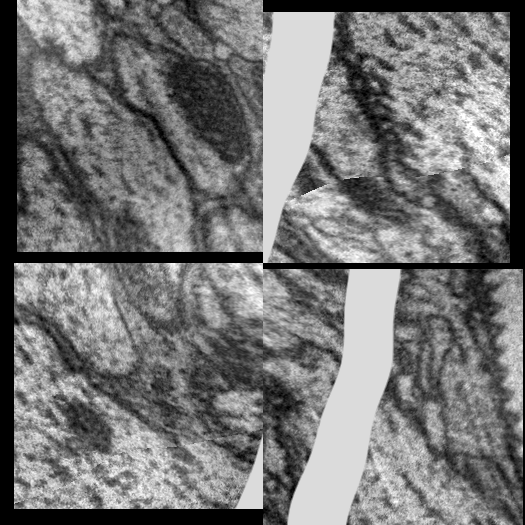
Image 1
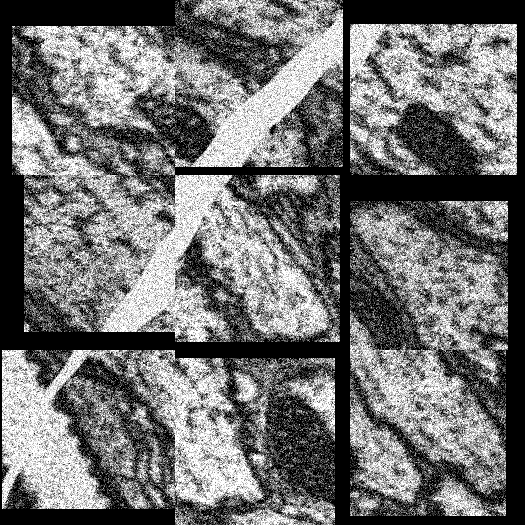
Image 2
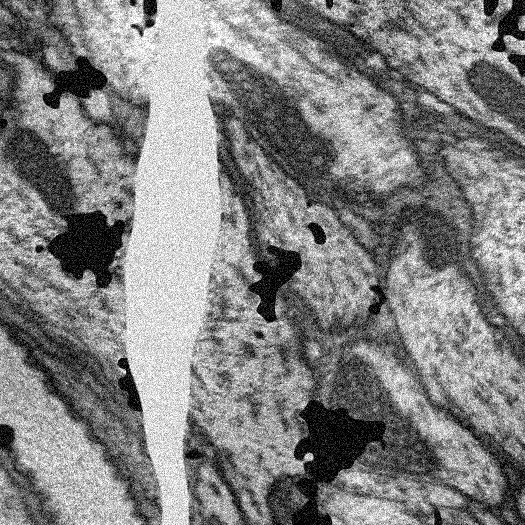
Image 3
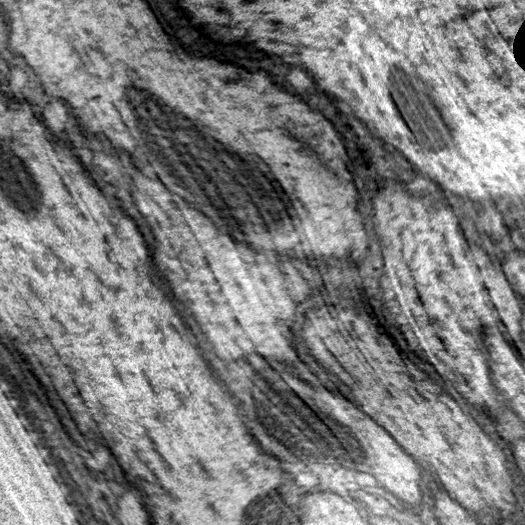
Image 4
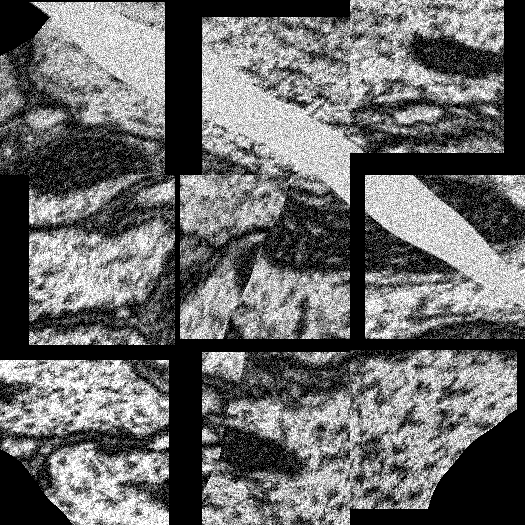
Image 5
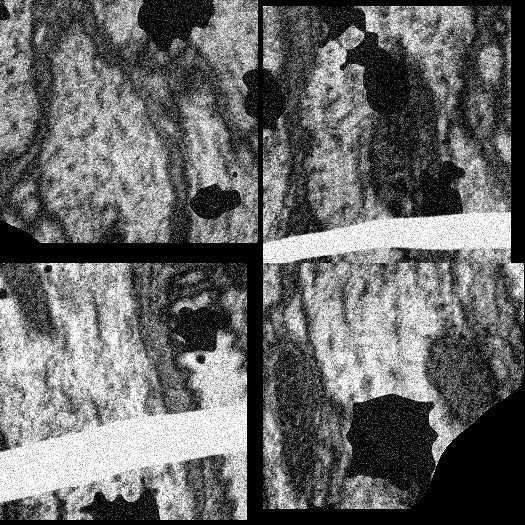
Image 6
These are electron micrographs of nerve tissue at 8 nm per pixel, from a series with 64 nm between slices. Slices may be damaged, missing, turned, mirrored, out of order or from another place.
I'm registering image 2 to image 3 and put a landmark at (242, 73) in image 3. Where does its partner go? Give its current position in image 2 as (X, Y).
(174, 116)

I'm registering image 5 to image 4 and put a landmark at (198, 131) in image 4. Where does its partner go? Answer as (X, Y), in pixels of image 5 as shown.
(402, 266)

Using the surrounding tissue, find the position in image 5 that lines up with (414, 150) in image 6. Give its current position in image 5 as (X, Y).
(308, 227)

